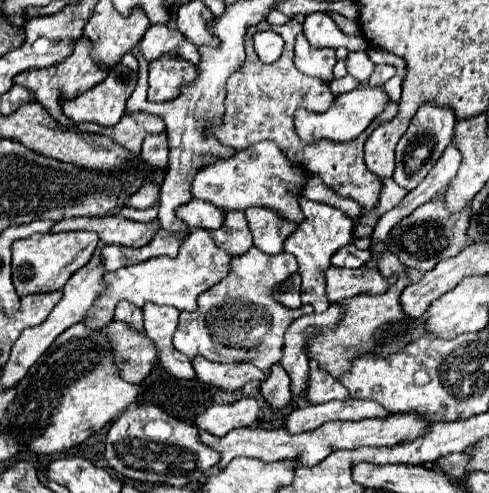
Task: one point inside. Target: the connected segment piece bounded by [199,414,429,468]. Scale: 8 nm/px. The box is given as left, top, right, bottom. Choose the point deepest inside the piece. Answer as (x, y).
(308, 448)

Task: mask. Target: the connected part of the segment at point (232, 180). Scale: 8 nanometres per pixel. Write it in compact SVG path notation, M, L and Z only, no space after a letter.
M265 140L261 144L255 144L253 148L237 152L227 160L219 160L215 164L201 168L193 178L193 198L213 202L217 208L225 212L261 206L275 210L281 218L293 224L301 224L305 216L301 212L299 198L309 178L311 174L307 174L301 168L295 168L273 142Z

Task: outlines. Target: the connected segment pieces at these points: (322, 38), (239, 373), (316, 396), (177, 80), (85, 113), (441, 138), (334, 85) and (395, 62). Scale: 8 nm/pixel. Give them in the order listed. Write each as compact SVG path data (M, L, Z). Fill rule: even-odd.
M309 14L303 22L303 34L313 48L347 48L367 50L369 42L363 36L347 36L327 14Z
M205 358L193 360L193 368L197 372L197 378L209 386L215 386L223 392L233 392L243 388L251 380L265 380L265 372L255 368L249 362L241 364L219 364Z
M309 360L309 390L307 390L307 400L311 404L325 404L329 400L345 400L349 398L349 392L347 388L337 380L333 378L329 372L325 370L319 370L317 362L315 360Z
M155 60L149 66L149 102L169 102L181 94L181 88L195 82L197 70L185 60Z
M115 68L109 76L93 88L93 92L85 92L85 96L77 96L75 100L61 102L63 114L71 120L79 122L95 122L99 126L115 126L125 114L125 102L137 86L137 74L129 68Z
M425 102L417 108L415 116L409 122L407 132L401 136L397 144L397 154L395 154L395 182L403 186L405 190L413 190L433 168L433 164L439 160L443 150L451 144L453 140L453 124L455 124L455 112L447 106L437 106L431 102Z
M345 76L345 78L339 78L339 80L333 80L331 84L331 92L337 96L337 94L341 94L341 92L349 92L349 90L353 90L353 88L357 88L359 86L359 82L357 80L353 80L353 76Z
M369 48L369 50L367 50L367 56L369 56L375 64L391 64L391 66L395 66L399 72L405 70L405 60L399 58L399 56L395 56L395 54L389 54L389 52L385 52L385 50Z

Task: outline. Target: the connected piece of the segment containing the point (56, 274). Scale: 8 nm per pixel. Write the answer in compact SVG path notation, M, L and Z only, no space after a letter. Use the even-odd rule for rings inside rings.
M61 232L61 234L33 234L25 240L15 240L11 244L13 254L13 284L19 296L35 292L55 292L61 290L67 280L83 268L99 246L99 236L95 232Z

